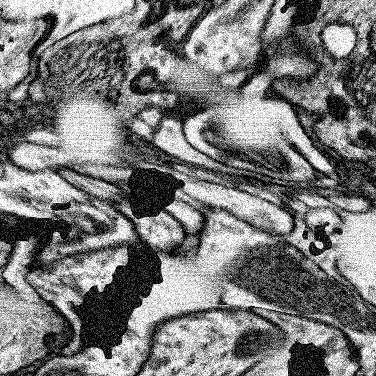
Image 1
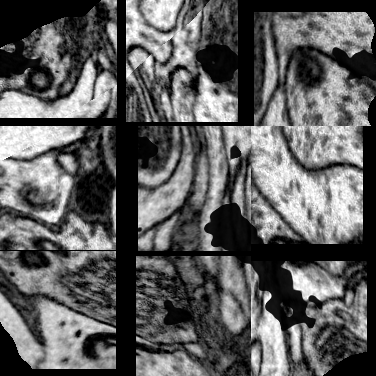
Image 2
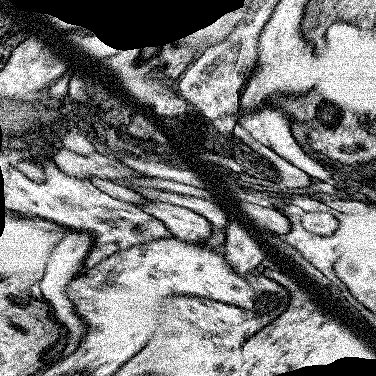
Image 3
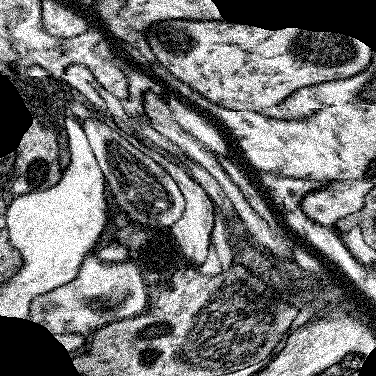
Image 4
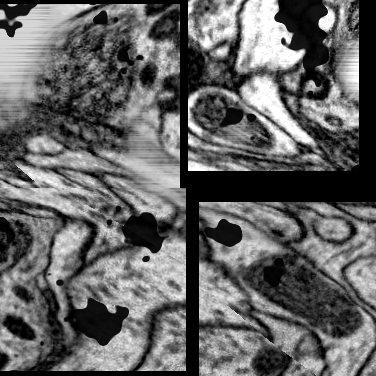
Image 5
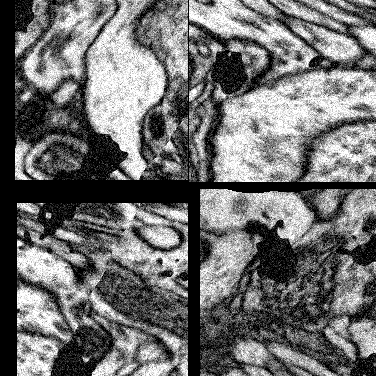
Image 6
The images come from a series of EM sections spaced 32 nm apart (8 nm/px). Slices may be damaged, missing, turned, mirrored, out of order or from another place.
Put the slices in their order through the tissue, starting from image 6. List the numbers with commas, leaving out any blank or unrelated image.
6, 4, 2, 5, 3, 1

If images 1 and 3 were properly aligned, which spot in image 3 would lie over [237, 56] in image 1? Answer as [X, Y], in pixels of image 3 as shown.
[228, 102]

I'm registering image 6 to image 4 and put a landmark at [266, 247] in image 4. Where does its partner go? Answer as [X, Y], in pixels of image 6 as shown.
[300, 352]

